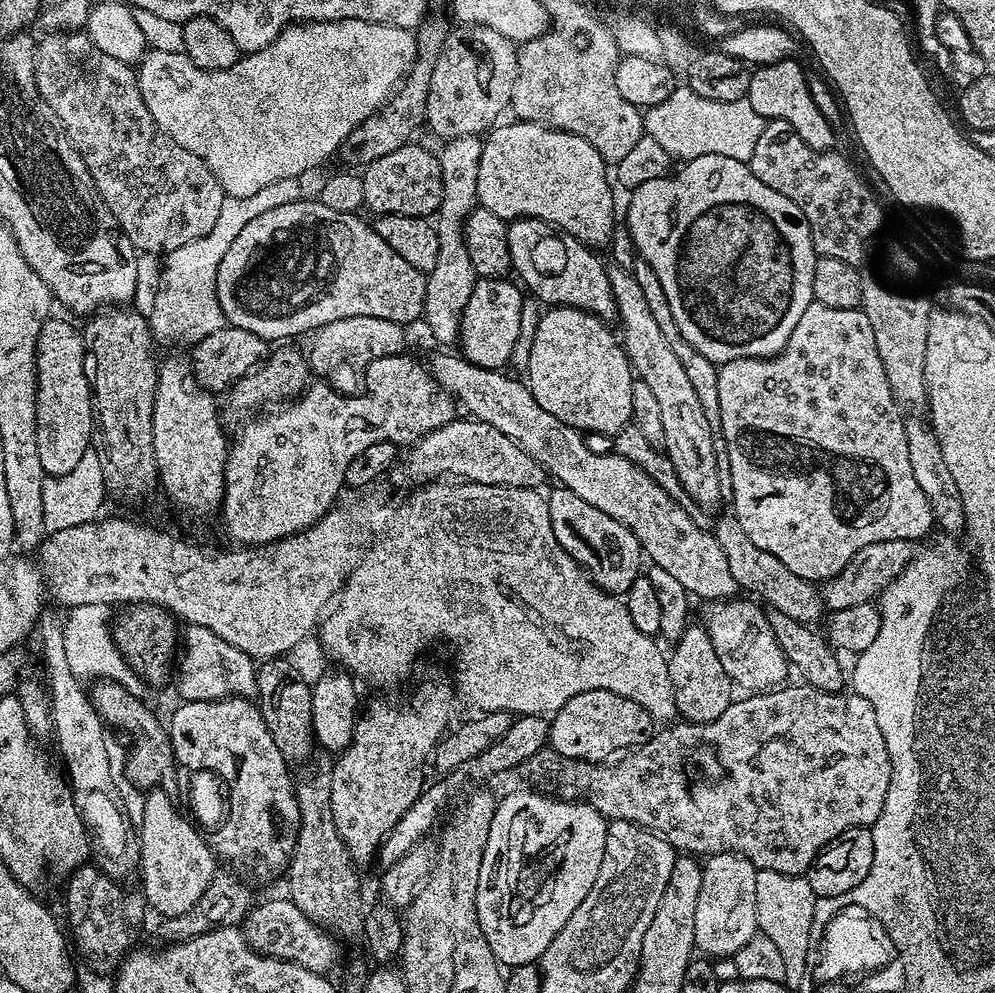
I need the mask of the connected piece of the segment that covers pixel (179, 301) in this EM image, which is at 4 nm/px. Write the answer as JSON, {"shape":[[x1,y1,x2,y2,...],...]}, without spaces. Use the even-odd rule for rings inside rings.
{"shape":[[299,179,274,182,258,190,258,194,250,194,250,198,225,196,218,222,214,222,214,230,210,230,210,234,194,242,186,242,186,246,178,246,178,250,163,257,164,269,160,272,160,281,152,296,152,313,149,311,146,316,153,341,181,340,187,346,192,346,197,340,214,334,214,330,222,330,226,326,216,293,218,266,222,256,226,250,230,250,230,242,238,238,246,222,258,218,258,214,266,214,266,210,274,210,276,206,286,206,286,202,301,199,300,183]]}

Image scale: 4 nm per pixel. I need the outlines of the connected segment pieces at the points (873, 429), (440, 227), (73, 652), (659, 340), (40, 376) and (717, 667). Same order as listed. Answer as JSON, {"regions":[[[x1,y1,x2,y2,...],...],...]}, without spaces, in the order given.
{"regions":[[[812,303,806,306,806,314,798,318,798,326,794,326,796,336,791,336,792,344,788,344,788,352,780,356,780,360,772,360,772,364,759,364,758,358,738,358,734,362,726,362,716,369,718,378,718,410,722,418,723,447,728,448,726,456,726,476,732,479,732,508,736,520,746,530,746,538,758,546,758,550,766,550,786,566,798,578,813,582,823,582,831,576,838,575,866,546,874,542,890,542,891,540,919,541,919,536,927,534,934,528,934,517,930,502,926,502,926,494,918,490,918,481,914,479,914,470,910,470,910,453,906,451,905,417,900,416,901,405,890,390,890,382,886,378,886,370,882,366,882,358,878,358,878,342,874,342,874,326,870,326,870,318,866,318,863,307,850,310,838,310,835,306,822,306]],[[479,135,459,136,457,140,449,140,443,145,444,152,439,153,440,165,442,166,442,202,438,213,439,219,435,221,436,233,438,234,438,262,434,270,427,273,428,285,426,286,426,298,424,299,423,319,428,320,428,328,432,336,437,340,437,345,452,346,457,343,460,335,460,319,462,310,466,310,466,302,470,302,470,294,477,282,474,262,470,262,470,254,466,250,464,241,464,221,477,207,476,191,478,190,478,162,482,158,483,139]],[[91,603,71,608,67,611,64,623,64,647,70,670,80,680,94,678,93,680,112,680,122,685,128,692,143,695,146,690,144,681,125,662,124,656,117,648,112,636,111,607,102,603]],[[627,267,608,268,610,286,616,303,619,335,622,337,624,352,632,365,633,373,650,386,662,413,662,432,664,434,663,451,670,458,674,470,678,474,678,482,690,494,697,505,716,504,720,500,720,476,722,480,722,460,716,457,718,446,714,442,714,434,710,434,710,418,708,411,702,406,702,398,698,398,698,390,694,390,694,382,686,375,686,366,678,362,678,354,670,350,670,342,666,342,666,334,658,326,654,314,650,314,650,306,646,302,646,294,642,294,642,286,633,278]],[[50,318,44,323,42,334,38,338,38,346,36,347,36,437,38,438,38,458,42,458,42,466,45,473,49,477,65,476,70,474,70,470,74,470,78,466,78,462,82,462,82,458,88,451,94,440,94,413,92,410,92,386,90,383,90,372,86,367,86,341,79,327,75,328,72,324,67,324,64,320,56,320]],[[700,622,689,623,673,648,676,649,668,656,668,673,676,711,689,724,708,724,730,707,734,699,734,685,726,670,722,670,722,658,718,658,714,642,710,642,710,634]]]}

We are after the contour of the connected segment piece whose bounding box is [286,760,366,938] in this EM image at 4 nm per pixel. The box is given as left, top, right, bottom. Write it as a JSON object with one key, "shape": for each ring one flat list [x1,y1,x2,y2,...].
{"shape":[[320,760,312,769,308,768,295,781,298,810,300,811,300,833,292,851,292,858,288,862,286,877,288,876,288,891,286,896,295,906,302,910,309,919,323,929,331,930,337,937,359,937,364,931,364,913,366,903,360,897,360,876,352,854,342,842,338,834,338,826,334,822,332,803,330,802,330,782,332,781,332,764]]}

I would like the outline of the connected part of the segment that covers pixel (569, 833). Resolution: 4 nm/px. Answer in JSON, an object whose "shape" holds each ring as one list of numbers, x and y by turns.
{"shape":[[524,788,499,797,490,822,490,834,486,838,486,850,482,854,482,866,478,870,478,926,482,926,482,934,496,963,509,969,536,964,550,942,558,938,562,926,570,922,570,914,582,906,582,898,590,894,590,886,594,886,594,878,598,878,609,826,609,821,588,804,558,800,545,796,543,792]]}

